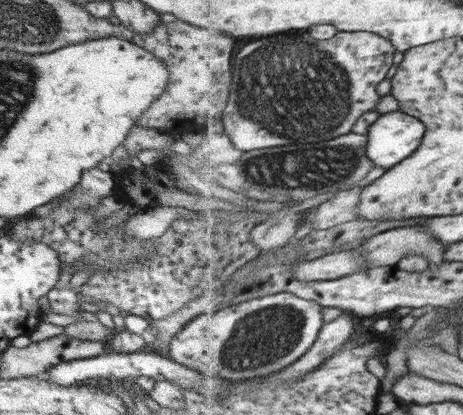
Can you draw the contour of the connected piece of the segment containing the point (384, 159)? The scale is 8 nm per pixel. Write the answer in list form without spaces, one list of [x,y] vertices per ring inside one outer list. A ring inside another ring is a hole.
[[[390,112],[372,125],[368,135],[369,158],[389,171],[422,146],[426,124],[404,112]]]

